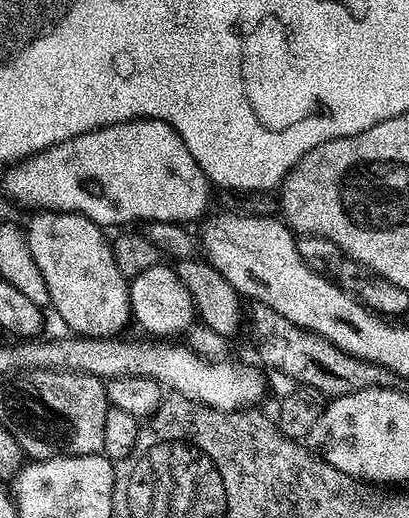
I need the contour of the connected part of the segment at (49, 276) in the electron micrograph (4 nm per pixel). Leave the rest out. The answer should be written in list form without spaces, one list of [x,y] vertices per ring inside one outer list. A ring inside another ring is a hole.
[[[38,211],[27,223],[25,237],[31,246],[31,258],[35,258],[35,266],[39,266],[43,274],[43,282],[47,282],[49,304],[57,311],[57,316],[70,328],[70,333],[84,338],[114,337],[125,323],[130,323],[129,281],[119,274],[119,266],[115,266],[112,243],[103,233],[102,225],[94,220],[79,215],[77,212]]]

